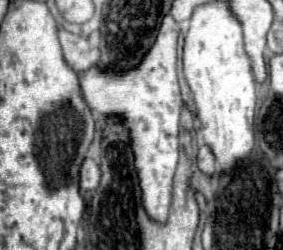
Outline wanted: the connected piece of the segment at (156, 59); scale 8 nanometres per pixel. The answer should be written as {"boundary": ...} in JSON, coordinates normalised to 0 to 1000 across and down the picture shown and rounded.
{"boundary":[[[583,64],[541,192],[477,280],[392,296],[322,272],[286,304],[286,368],[322,440],[357,464],[442,472],[442,496],[463,528],[463,592],[477,608],[477,664],[498,720],[505,824],[519,856],[555,888],[590,880],[633,600],[625,544],[647,392],[625,320],[625,160],[633,104],[604,64]]]}

